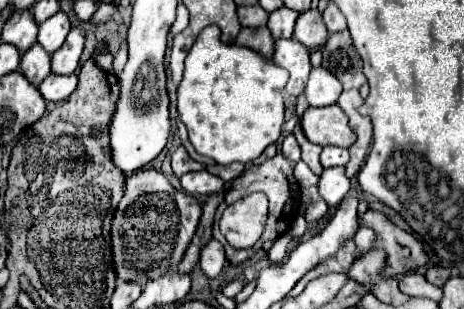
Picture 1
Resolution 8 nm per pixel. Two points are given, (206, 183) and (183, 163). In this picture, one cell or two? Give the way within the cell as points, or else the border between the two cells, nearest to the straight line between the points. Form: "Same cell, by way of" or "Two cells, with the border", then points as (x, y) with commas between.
Two cells, with the border (180, 179), (181, 176), (184, 176), (189, 172), (201, 171), (207, 168)

